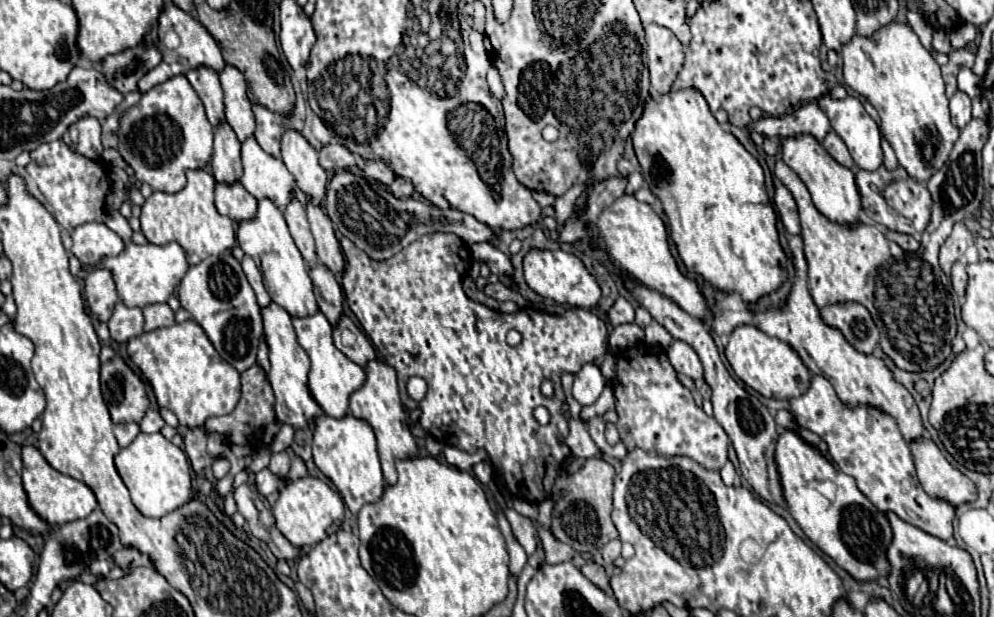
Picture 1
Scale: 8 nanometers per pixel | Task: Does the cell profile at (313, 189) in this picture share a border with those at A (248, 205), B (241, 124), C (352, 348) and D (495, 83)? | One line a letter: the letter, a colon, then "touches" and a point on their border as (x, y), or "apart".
A: apart
B: apart
C: apart
D: apart

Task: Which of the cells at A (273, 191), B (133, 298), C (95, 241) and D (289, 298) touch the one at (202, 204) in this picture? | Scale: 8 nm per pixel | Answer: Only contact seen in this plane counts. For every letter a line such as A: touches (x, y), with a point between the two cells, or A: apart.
A: apart
B: touches (175, 242)
C: apart
D: touches (235, 234)

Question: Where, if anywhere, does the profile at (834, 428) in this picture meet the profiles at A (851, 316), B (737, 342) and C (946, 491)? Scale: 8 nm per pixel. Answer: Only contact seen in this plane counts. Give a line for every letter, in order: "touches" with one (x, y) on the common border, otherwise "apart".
A: apart
B: touches (805, 391)
C: touches (921, 484)

